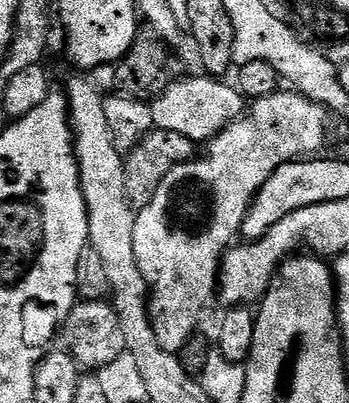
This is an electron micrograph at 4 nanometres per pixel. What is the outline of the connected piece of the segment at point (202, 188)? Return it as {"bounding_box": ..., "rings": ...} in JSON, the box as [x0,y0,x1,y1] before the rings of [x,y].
{"bounding_box":[134,91,328,353],"rings":[[[277,91],[260,100],[253,100],[246,115],[229,124],[210,141],[208,157],[201,156],[171,169],[162,179],[153,201],[137,212],[134,255],[144,277],[151,278],[152,273],[156,273],[154,288],[148,298],[148,318],[152,321],[158,343],[170,353],[181,352],[180,348],[191,339],[200,321],[200,312],[207,307],[211,297],[213,300],[218,289],[221,260],[237,240],[244,217],[260,188],[274,175],[276,168],[288,161],[319,154],[328,137],[328,110],[298,92],[287,92]]]}

